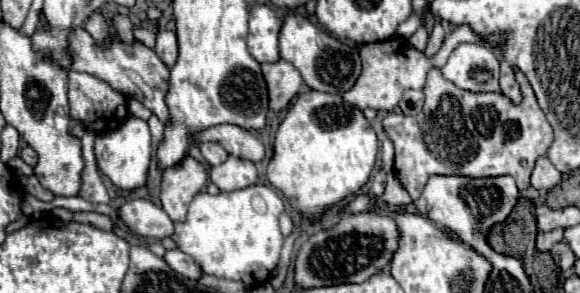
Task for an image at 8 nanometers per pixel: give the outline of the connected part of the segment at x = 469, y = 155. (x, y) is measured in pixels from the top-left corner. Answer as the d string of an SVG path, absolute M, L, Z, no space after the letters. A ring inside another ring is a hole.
M431 68L427 72L425 82L425 106L419 116L397 116L389 112L383 120L383 128L387 136L395 144L395 172L405 190L413 200L421 196L421 190L429 176L433 174L457 174L471 178L485 176L503 176L509 174L517 180L519 190L529 188L529 178L535 168L537 158L545 156L553 142L553 128L549 126L545 114L541 112L535 94L525 78L521 78L521 102L511 102L503 92L467 92L457 88L453 82L445 80L439 68Z

